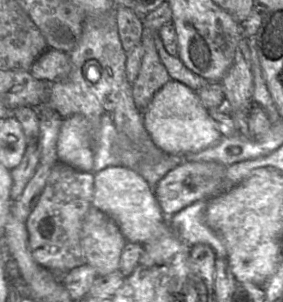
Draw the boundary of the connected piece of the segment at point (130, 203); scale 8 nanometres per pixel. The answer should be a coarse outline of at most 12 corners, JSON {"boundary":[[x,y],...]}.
{"boundary":[[131,169],[95,173],[92,206],[126,241],[172,235]]}

